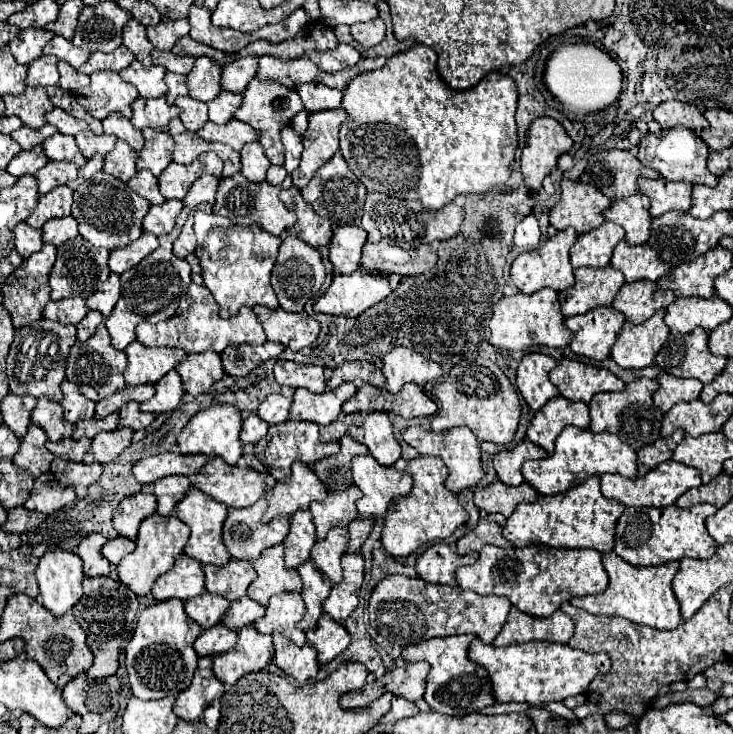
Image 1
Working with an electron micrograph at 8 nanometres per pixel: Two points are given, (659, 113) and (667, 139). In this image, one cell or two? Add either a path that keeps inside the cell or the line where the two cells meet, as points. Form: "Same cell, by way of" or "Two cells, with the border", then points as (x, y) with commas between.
Two cells, with the border (662, 129), (669, 130), (670, 128), (683, 126), (689, 128), (690, 130), (694, 130), (694, 132), (699, 133)

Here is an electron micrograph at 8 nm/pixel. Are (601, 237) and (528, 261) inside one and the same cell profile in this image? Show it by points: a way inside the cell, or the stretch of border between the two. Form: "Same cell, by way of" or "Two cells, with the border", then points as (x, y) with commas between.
Two cells, with the border (575, 269), (572, 266), (572, 263), (570, 262), (570, 252), (572, 246), (576, 243), (576, 240), (578, 239), (579, 235)

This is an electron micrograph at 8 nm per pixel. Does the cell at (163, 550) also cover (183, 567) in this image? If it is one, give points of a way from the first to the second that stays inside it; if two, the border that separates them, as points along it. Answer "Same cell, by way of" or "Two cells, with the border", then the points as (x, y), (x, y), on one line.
Two cells, with the border (150, 596), (152, 586), (158, 579), (158, 576), (169, 572), (170, 568), (173, 568), (177, 557), (184, 551)

